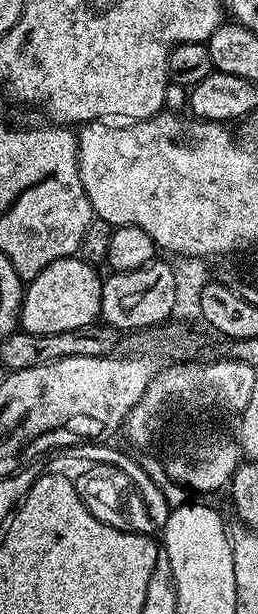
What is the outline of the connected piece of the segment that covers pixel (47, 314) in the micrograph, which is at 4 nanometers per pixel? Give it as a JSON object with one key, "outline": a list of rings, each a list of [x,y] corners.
{"outline":[[[79,256],[58,259],[46,267],[32,281],[27,282],[20,302],[19,328],[25,333],[41,333],[54,335],[58,331],[74,331],[74,327],[86,327],[93,324],[100,317],[102,303],[102,277],[93,266]]]}

